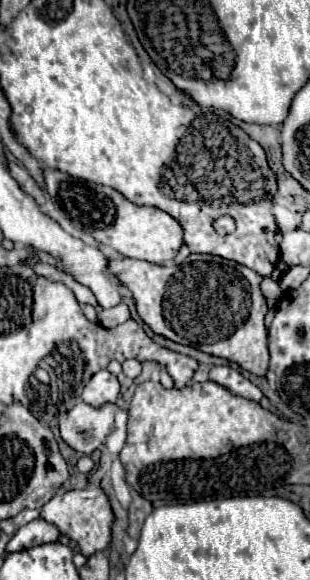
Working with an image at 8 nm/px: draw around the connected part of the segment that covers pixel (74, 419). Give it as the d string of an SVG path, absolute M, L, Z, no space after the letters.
M79 401L65 417L59 421L59 431L63 441L81 455L91 455L95 449L101 449L105 437L113 425L119 407L115 403L107 403L101 407L87 405Z

